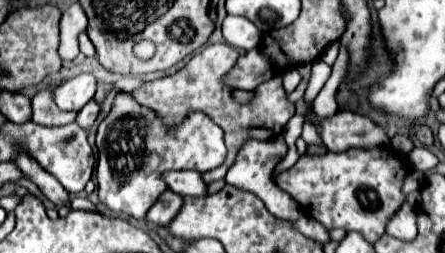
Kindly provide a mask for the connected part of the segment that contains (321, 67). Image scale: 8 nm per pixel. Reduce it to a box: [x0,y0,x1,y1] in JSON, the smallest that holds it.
[304,57,330,101]

